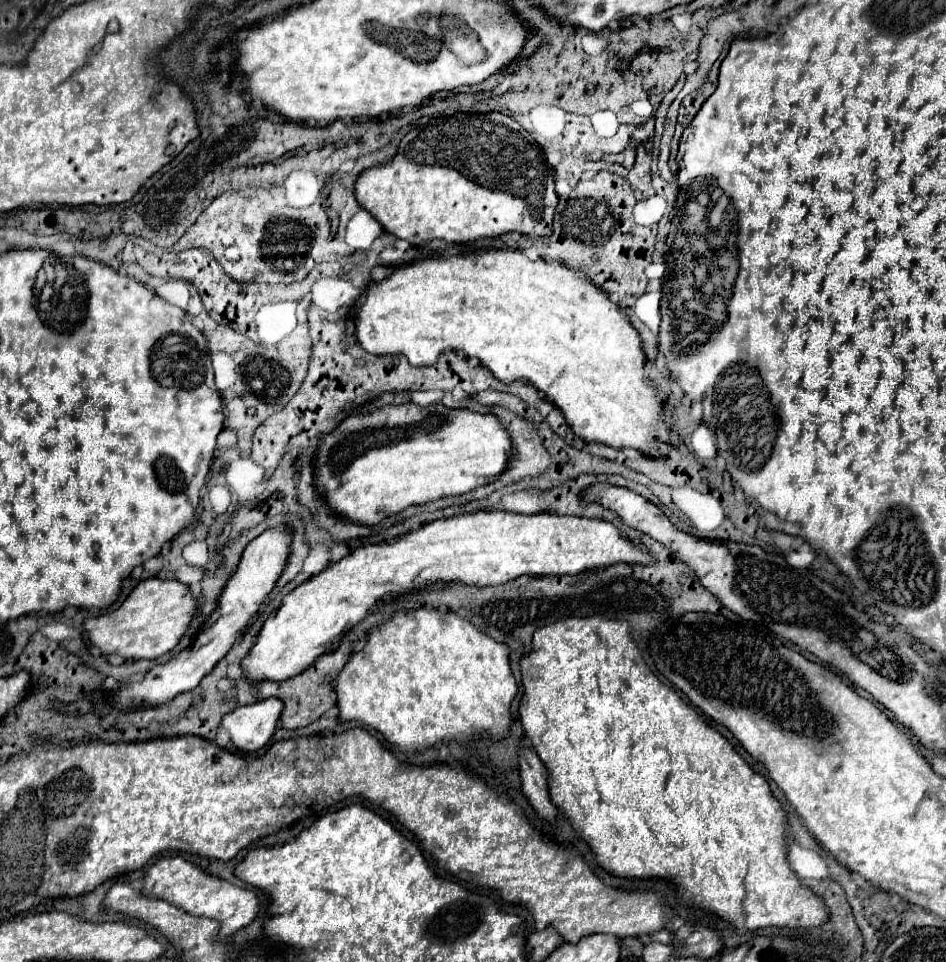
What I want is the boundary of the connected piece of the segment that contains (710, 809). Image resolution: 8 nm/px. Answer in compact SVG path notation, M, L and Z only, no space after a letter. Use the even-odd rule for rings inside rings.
M605 616L567 618L539 628L539 632L535 632L531 640L531 652L521 658L521 684L523 698L519 702L519 718L525 736L531 740L531 746L549 772L547 784L551 800L565 812L573 828L591 846L599 866L621 878L671 878L677 884L685 904L695 904L699 908L711 910L712 915L731 922L739 932L766 927L792 927L801 930L807 926L819 926L827 920L827 910L821 898L799 884L797 874L787 862L785 812L781 810L777 798L771 794L767 780L753 772L751 766L747 766L747 762L733 750L733 746L715 728L711 728L697 710L687 706L675 690L659 682L659 678L645 664L625 620L609 620Z

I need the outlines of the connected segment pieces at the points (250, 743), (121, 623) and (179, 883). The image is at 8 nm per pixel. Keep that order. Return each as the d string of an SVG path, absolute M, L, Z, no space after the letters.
M267 698L267 700L261 700L261 702L249 704L249 706L241 706L241 708L235 708L233 712L229 712L225 716L225 720L221 720L221 728L219 730L225 730L229 734L229 740L239 750L255 752L255 750L261 750L271 740L271 736L273 736L273 732L277 728L281 710L283 710L283 704L277 698Z
M147 578L133 588L117 610L85 620L85 640L95 646L101 656L117 654L125 660L155 660L177 646L195 614L195 604L187 584L179 580Z
M165 856L159 862L155 862L149 868L147 876L143 878L143 892L151 898L163 898L193 916L207 916L221 920L221 932L219 932L221 938L229 938L237 930L251 924L263 908L261 898L253 890L239 888L223 878L217 878L181 856Z

